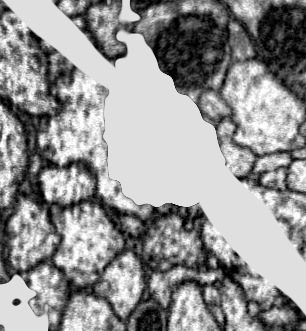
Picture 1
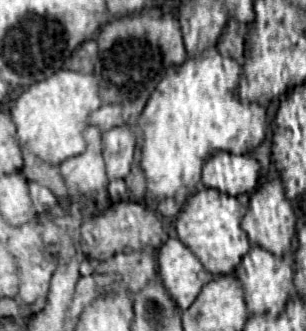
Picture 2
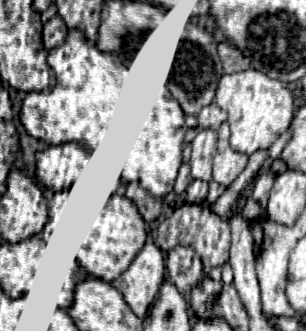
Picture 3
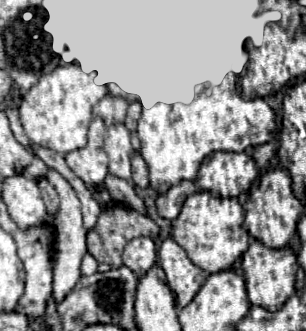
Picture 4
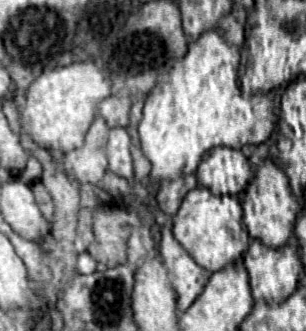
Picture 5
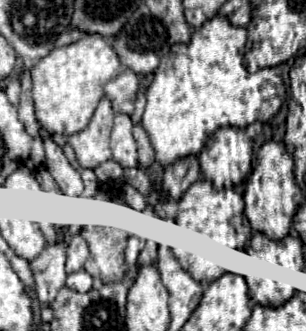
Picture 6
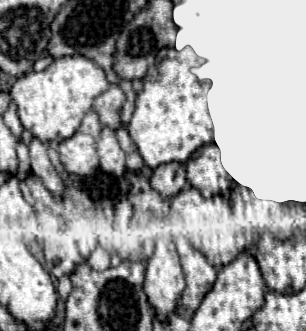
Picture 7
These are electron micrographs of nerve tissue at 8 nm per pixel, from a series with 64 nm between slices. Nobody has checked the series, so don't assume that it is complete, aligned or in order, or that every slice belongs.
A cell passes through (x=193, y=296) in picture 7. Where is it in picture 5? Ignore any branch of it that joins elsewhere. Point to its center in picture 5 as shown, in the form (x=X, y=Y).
(x=189, y=281)

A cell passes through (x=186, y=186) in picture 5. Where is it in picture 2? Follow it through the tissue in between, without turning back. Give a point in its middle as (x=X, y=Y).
(x=172, y=206)

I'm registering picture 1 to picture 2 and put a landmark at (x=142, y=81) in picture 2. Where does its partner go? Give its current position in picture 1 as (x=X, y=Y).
(x=177, y=61)

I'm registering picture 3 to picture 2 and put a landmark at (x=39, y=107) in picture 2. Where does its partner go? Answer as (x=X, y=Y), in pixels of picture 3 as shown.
(x=270, y=103)

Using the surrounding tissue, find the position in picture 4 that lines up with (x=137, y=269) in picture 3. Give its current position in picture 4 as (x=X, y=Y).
(x=185, y=262)

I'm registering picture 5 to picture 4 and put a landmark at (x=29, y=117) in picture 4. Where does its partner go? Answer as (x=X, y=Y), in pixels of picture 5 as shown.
(x=28, y=116)

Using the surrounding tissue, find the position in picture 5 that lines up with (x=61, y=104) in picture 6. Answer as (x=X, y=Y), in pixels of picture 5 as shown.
(x=56, y=118)

